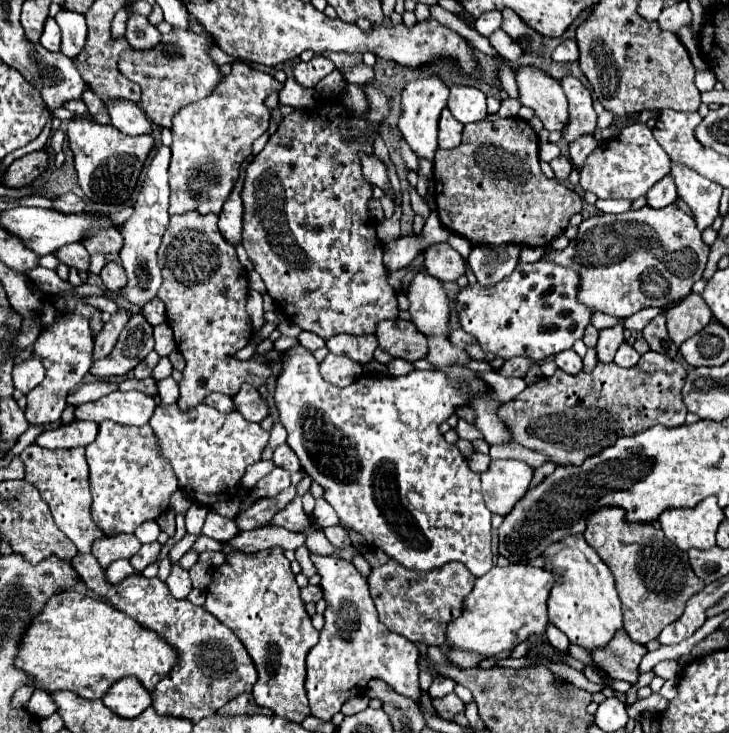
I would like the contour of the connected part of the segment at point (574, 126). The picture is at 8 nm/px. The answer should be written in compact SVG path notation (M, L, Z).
M564 77L560 79L560 87L564 89L564 95L568 97L568 121L562 129L562 137L566 143L576 141L582 135L596 131L596 111L592 107L592 95L590 91L576 79L576 77Z

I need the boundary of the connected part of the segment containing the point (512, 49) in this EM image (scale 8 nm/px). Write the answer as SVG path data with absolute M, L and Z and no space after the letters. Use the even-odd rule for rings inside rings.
M498 29L498 31L494 31L494 33L490 35L490 45L492 45L502 57L506 57L508 61L516 61L516 59L522 55L522 49L520 49L502 29Z

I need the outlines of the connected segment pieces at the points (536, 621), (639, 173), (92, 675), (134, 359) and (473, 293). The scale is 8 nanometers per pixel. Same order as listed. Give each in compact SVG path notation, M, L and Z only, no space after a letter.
M494 565L484 577L476 579L474 589L464 599L464 609L458 619L446 627L446 641L452 649L480 653L494 657L502 651L514 649L532 633L544 633L548 619L544 619L546 599L552 587L552 573L532 565Z
M632 123L622 133L606 143L600 143L586 159L580 171L580 185L584 191L592 191L600 199L638 199L668 175L670 157L656 143L646 123Z
M64 591L50 597L44 611L32 619L22 639L20 653L16 655L16 667L30 673L44 691L52 693L68 689L86 699L102 699L104 693L108 693L110 685L130 675L138 677L142 685L152 691L156 683L172 671L172 665L176 665L178 657L178 651L172 645L166 645L166 641L158 633L144 629L140 623L114 609L110 603L92 599L90 595L82 595L76 591Z
M132 313L130 321L120 333L114 351L92 365L90 373L96 377L120 377L132 371L154 349L154 327L142 313Z
M550 261L520 265L514 273L492 287L468 285L458 295L458 317L462 329L472 333L486 353L510 359L528 355L536 363L544 357L570 349L582 337L590 323L592 309L576 299L578 275L570 267L560 267Z

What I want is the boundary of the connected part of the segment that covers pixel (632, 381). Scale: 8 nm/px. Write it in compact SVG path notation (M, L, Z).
M648 351L640 357L638 365L630 369L616 367L614 361L596 363L596 367L590 373L580 371L576 377L564 373L562 369L556 369L552 377L540 377L536 383L528 385L524 393L504 403L504 407L498 413L500 417L504 417L504 423L510 427L516 443L544 453L556 465L582 465L588 457L614 445L616 439L620 437L642 433L654 425L664 427L684 425L688 413L680 393L684 387L684 377L686 369L682 367L682 363L664 357L656 351Z

